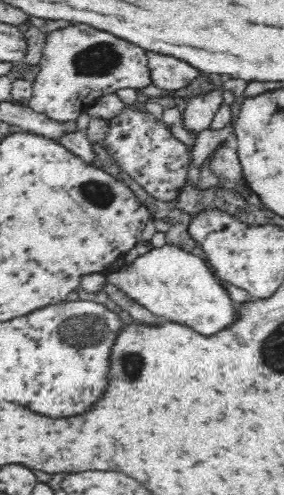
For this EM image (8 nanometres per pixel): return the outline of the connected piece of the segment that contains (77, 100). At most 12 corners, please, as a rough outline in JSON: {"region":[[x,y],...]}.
{"region":[[92,25],[45,34],[28,106],[76,122],[155,85],[148,49]]}

